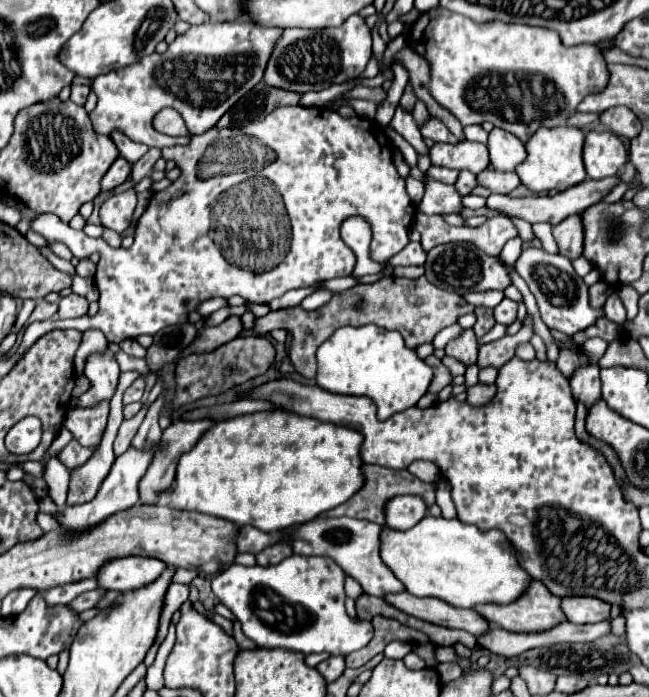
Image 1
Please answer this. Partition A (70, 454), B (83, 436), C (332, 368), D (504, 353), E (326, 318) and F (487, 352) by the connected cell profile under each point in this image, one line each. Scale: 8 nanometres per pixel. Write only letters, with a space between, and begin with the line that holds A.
A
B
C
D F
E

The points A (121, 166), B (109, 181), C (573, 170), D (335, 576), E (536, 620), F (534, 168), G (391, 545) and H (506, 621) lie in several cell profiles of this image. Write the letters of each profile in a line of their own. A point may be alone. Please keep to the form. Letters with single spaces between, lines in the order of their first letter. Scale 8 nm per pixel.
A B
C F
D
E H
G

